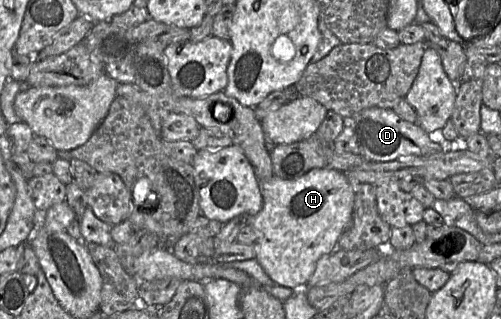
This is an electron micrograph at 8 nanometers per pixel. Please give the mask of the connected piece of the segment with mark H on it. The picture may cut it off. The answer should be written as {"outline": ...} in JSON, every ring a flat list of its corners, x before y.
{"outline":[[332,168,313,169,292,180,273,175,268,180,259,181,263,196,263,207,252,218,257,239,253,244,255,259,266,274,277,284,287,288,306,285,314,273,318,260,332,253,340,237,349,229,354,210,354,187,344,172]]}

